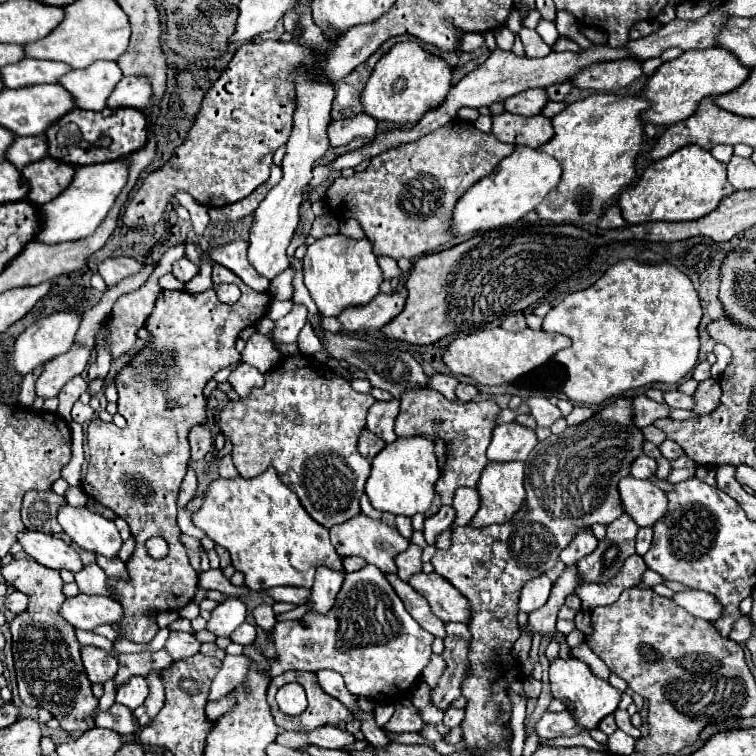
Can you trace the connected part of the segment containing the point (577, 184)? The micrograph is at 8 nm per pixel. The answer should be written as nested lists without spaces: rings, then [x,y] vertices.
[[[590,94],[584,100],[572,102],[564,112],[552,118],[554,136],[538,150],[556,158],[562,164],[562,178],[556,190],[552,190],[536,206],[536,214],[542,220],[550,220],[554,224],[590,224],[602,216],[606,202],[614,194],[618,194],[624,186],[628,186],[630,180],[634,178],[634,158],[642,150],[642,142],[644,142],[640,112],[646,110],[648,106],[650,104],[638,96],[618,98],[614,94]]]

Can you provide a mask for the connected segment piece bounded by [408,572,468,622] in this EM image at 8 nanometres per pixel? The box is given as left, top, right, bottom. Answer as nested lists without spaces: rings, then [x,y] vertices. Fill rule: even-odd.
[[[418,572],[408,580],[408,584],[428,600],[432,612],[442,622],[466,622],[468,620],[468,600],[464,600],[464,596],[440,574]]]

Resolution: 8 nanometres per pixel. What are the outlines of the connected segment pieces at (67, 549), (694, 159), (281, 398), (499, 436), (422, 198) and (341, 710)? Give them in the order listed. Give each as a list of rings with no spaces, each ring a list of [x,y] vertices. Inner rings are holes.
[[[26,530],[18,536],[18,540],[24,552],[46,568],[56,568],[56,570],[66,568],[70,572],[80,572],[84,566],[80,554],[70,544],[66,544],[56,536]]]
[[[684,146],[674,154],[652,162],[640,180],[620,194],[618,206],[628,224],[642,224],[652,220],[686,222],[710,214],[732,190],[732,184],[726,180],[724,162],[716,160],[708,150],[702,150],[700,146]]]
[[[296,354],[282,358],[270,372],[264,374],[266,384],[254,388],[248,398],[228,402],[220,412],[220,428],[232,440],[232,460],[242,478],[262,474],[266,468],[276,468],[278,478],[296,488],[306,512],[322,526],[332,528],[360,514],[360,498],[370,476],[372,462],[358,452],[358,434],[366,426],[366,412],[374,398],[356,392],[350,382],[332,372],[330,366],[318,362],[314,356]]]
[[[510,422],[494,428],[492,442],[488,446],[488,460],[492,462],[524,462],[532,448],[538,444],[534,430],[522,424]]]
[[[456,118],[418,142],[372,158],[364,172],[348,180],[336,178],[328,190],[326,206],[336,218],[356,218],[374,244],[376,256],[416,260],[450,240],[444,234],[456,200],[474,182],[492,174],[498,162],[512,154],[514,148],[496,140],[494,134],[484,134],[474,124]]]
[[[294,670],[294,672],[284,672],[284,674],[276,676],[276,678],[272,678],[272,680],[270,680],[270,686],[268,686],[268,704],[270,704],[270,712],[272,712],[272,716],[274,716],[274,722],[276,722],[282,730],[312,732],[312,730],[316,730],[316,728],[320,728],[320,726],[326,726],[326,724],[338,726],[340,722],[346,724],[346,722],[354,720],[354,716],[348,712],[348,708],[344,708],[344,704],[340,704],[340,700],[328,696],[328,694],[320,688],[320,684],[316,682],[316,674],[312,674],[312,672],[296,672],[296,670]],[[286,682],[298,682],[298,684],[302,684],[304,690],[306,690],[308,708],[306,708],[306,712],[300,714],[300,716],[288,716],[288,714],[282,714],[282,712],[278,710],[278,704],[276,704],[274,696],[276,696],[278,688],[282,688]]]

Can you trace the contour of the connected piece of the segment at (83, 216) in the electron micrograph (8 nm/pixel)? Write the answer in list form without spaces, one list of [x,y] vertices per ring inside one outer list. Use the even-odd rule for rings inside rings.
[[[128,158],[78,168],[72,184],[62,194],[52,202],[40,206],[38,212],[42,216],[42,228],[36,234],[36,240],[46,244],[56,244],[56,242],[72,242],[90,236],[116,204],[118,194],[128,182],[128,168],[130,168]]]

